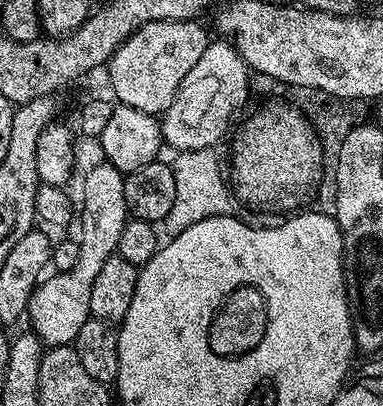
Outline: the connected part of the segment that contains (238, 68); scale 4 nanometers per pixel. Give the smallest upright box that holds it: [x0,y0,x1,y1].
[160,39,249,151]

